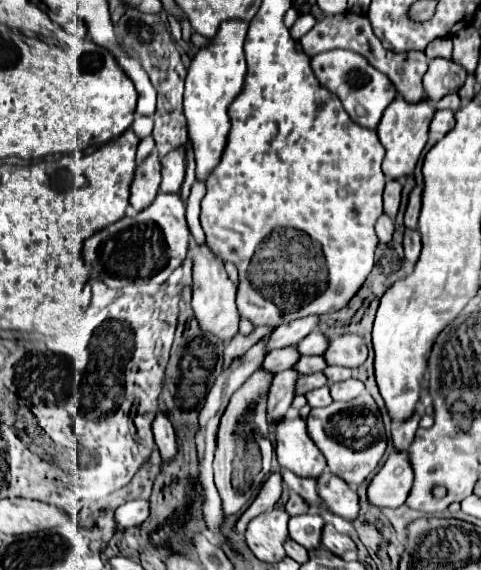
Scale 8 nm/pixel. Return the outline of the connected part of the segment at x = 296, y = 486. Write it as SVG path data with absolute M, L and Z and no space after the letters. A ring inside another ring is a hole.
M282 468L282 478L290 490L300 494L312 508L318 508L318 490L316 490L316 478L302 478L286 468Z

